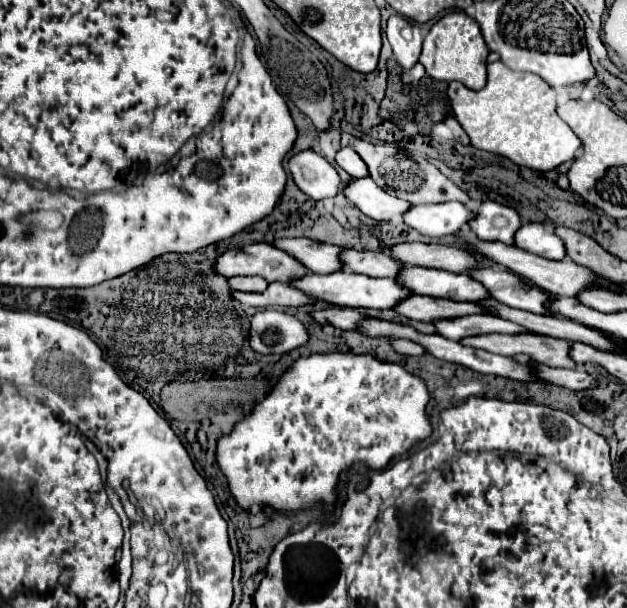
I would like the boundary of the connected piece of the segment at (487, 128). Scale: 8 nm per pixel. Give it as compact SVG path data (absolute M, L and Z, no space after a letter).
M493 62L487 66L487 84L483 90L475 92L463 86L461 82L451 82L447 94L449 94L451 108L455 112L457 122L463 126L463 130L471 138L471 146L493 152L493 154L501 154L519 166L547 172L557 168L563 162L571 162L577 154L577 148L581 146L581 140L575 136L575 132L555 112L555 90L543 78L535 74L513 72L503 62Z

